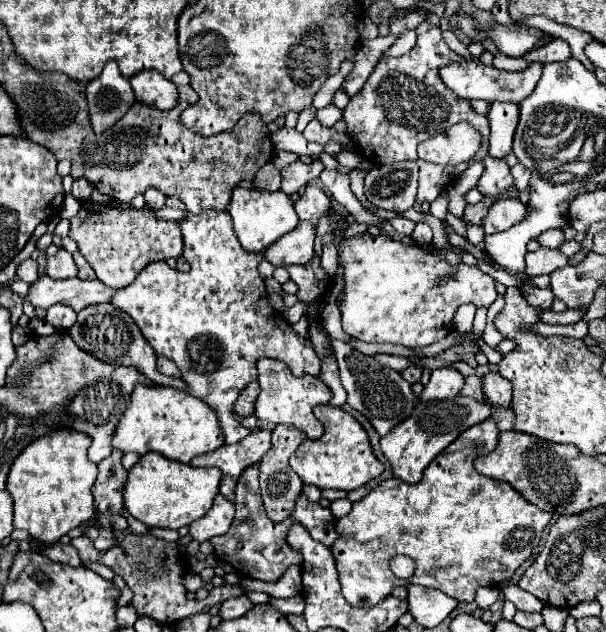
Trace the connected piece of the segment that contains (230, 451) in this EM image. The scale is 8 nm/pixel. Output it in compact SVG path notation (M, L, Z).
M258 429L234 445L222 445L214 449L212 453L194 457L190 465L192 467L218 467L222 471L220 493L228 501L234 501L234 489L236 489L240 473L248 465L260 461L262 455L268 451L268 447L270 447L270 431Z

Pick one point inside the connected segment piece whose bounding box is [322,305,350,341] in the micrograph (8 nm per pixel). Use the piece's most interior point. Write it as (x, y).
(330, 316)

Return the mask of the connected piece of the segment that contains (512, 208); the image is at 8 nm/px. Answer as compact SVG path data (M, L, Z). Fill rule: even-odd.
M498 199L482 219L480 227L484 233L506 231L524 217L524 205L518 199Z

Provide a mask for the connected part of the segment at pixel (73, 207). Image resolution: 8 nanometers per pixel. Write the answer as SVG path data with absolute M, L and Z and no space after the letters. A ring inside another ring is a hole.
M66 195L64 205L62 205L62 211L60 211L60 217L72 219L78 211L80 211L80 201L76 201L72 195Z

